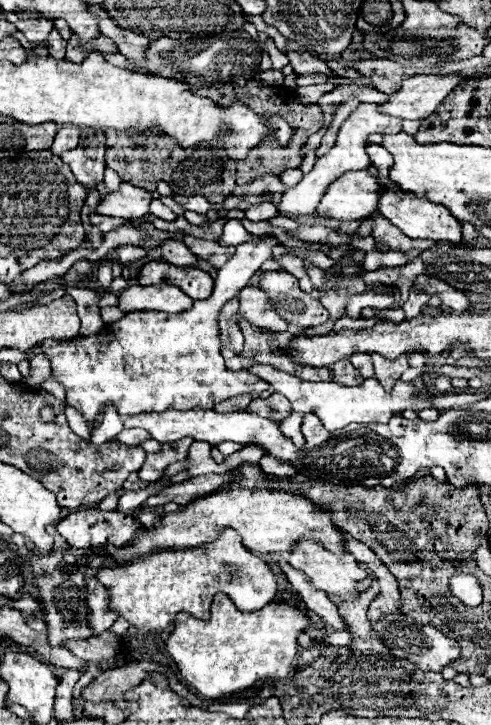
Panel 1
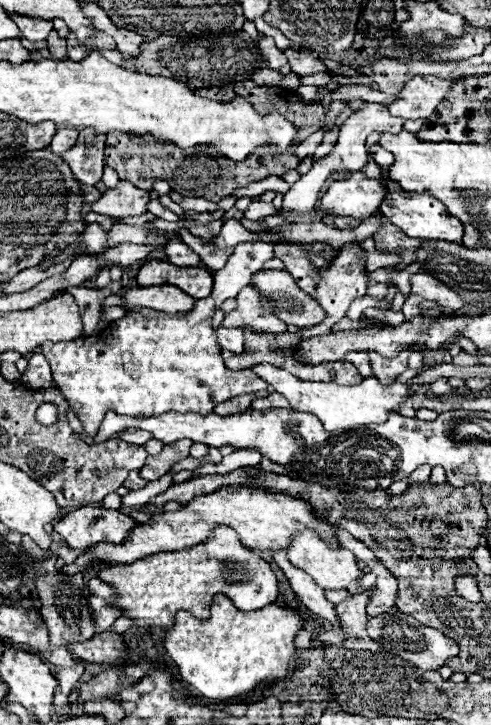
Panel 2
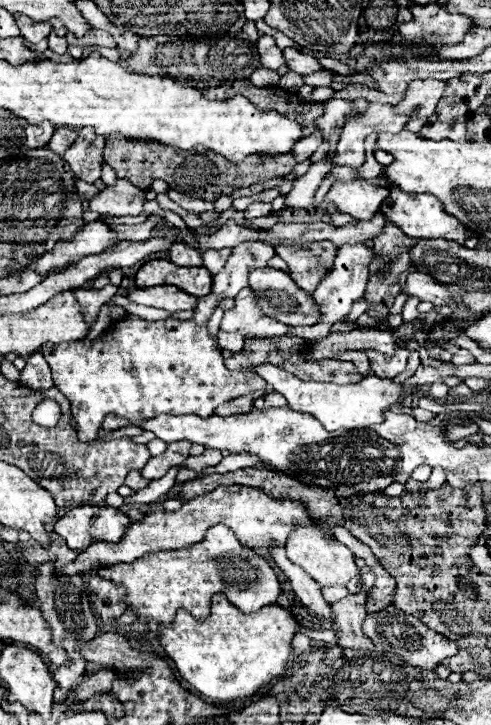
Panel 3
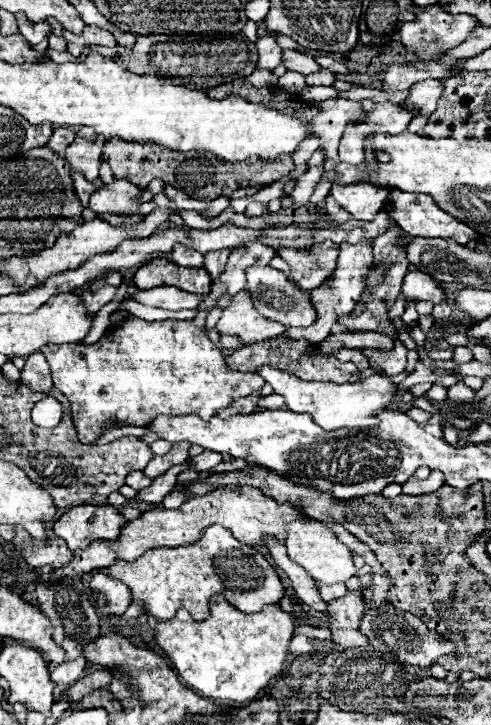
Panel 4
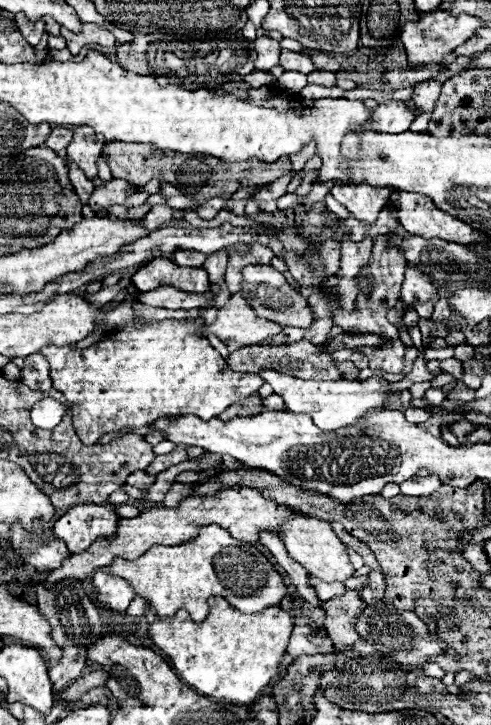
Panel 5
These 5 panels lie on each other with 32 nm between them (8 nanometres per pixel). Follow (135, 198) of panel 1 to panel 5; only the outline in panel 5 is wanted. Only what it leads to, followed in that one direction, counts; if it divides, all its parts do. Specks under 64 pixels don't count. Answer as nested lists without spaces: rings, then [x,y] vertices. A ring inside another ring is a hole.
[[[114,178],[102,186],[98,186],[90,198],[88,198],[88,206],[94,210],[94,212],[100,212],[100,210],[110,210],[114,204],[120,204],[124,208],[130,208],[126,204],[128,196],[138,192],[136,186],[132,186],[130,182],[124,182],[120,178]]]

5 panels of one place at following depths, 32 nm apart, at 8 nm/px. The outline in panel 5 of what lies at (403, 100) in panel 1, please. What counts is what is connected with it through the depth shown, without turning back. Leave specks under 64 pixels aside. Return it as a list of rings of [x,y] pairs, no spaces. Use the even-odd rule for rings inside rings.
[[[436,80],[420,82],[420,84],[414,86],[414,94],[412,94],[412,98],[410,98],[406,104],[408,104],[416,114],[432,112],[432,110],[436,108],[440,90],[442,90],[442,84],[436,82]]]

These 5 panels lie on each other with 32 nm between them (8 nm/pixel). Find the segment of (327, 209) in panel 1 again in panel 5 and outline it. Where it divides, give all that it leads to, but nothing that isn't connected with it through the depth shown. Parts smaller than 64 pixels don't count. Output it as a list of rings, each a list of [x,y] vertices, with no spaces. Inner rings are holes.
[[[334,186],[332,196],[352,212],[354,218],[362,222],[374,222],[378,212],[390,200],[394,188],[374,188],[374,186]]]

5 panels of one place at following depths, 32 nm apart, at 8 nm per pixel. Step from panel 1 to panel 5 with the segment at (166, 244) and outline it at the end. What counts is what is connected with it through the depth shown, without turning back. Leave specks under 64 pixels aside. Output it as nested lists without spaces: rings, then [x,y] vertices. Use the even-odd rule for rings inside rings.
[[[178,248],[178,250],[174,252],[172,260],[174,260],[178,266],[202,268],[202,264],[204,264],[204,260],[206,260],[206,254],[196,252],[196,250],[184,250],[184,248]]]

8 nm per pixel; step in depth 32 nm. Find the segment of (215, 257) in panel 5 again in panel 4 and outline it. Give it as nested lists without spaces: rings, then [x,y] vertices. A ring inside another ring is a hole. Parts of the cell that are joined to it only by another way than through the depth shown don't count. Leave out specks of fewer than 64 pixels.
[[[228,248],[226,250],[216,250],[216,252],[206,252],[204,254],[204,268],[210,272],[212,278],[216,278],[224,270],[228,256],[230,256],[230,250]]]

